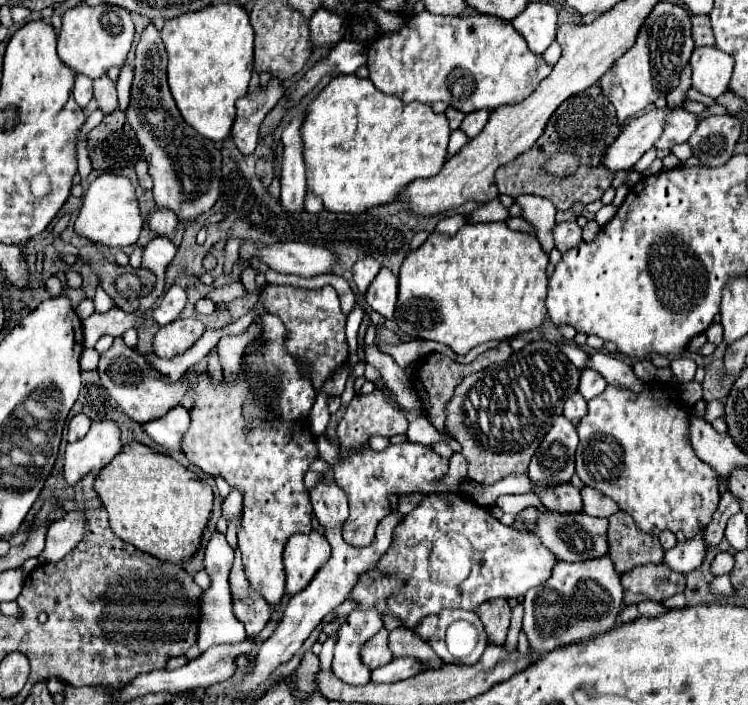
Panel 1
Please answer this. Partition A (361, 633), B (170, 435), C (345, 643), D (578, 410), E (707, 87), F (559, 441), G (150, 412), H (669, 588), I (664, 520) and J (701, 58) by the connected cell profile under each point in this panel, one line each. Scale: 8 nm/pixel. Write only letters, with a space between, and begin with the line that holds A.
A C
B
D
E J
F
G
H
I

